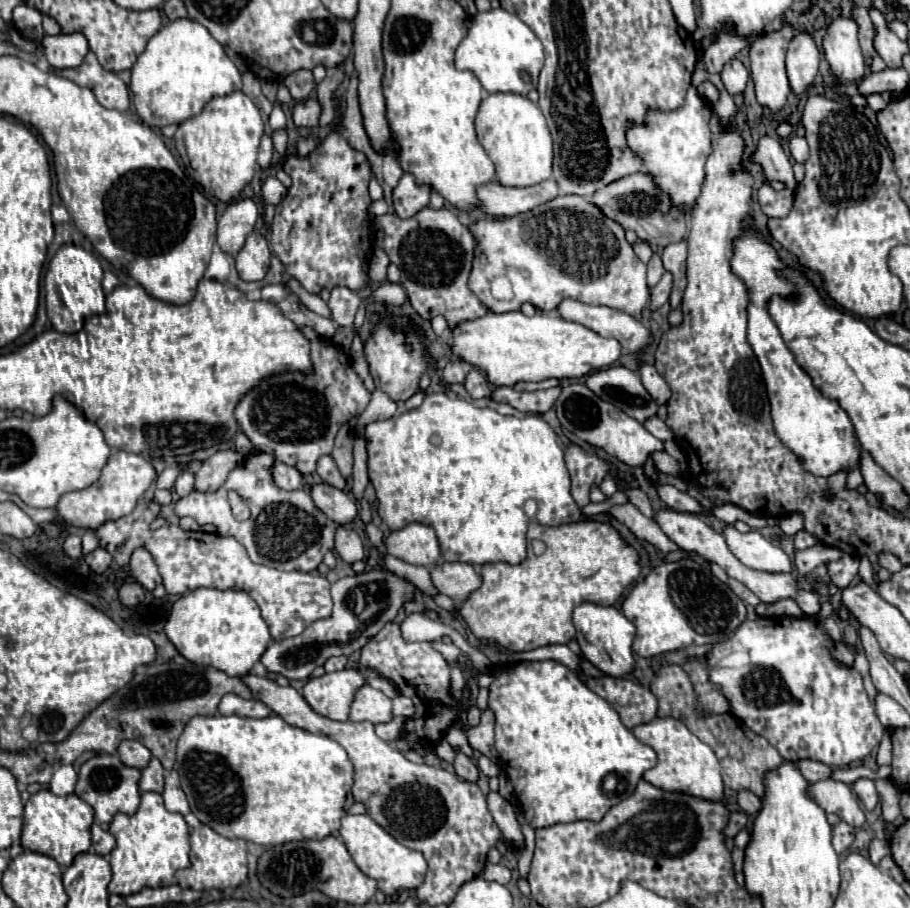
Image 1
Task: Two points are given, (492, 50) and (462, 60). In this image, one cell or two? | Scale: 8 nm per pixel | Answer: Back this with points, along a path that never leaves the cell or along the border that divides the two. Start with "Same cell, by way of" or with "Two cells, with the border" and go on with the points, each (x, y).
Same cell, by way of (475, 59)

